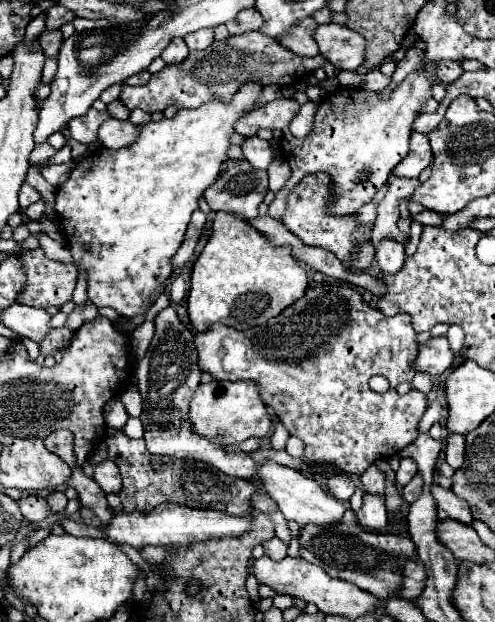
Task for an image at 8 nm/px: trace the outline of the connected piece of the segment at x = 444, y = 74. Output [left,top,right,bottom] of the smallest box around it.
[436,61,464,85]

